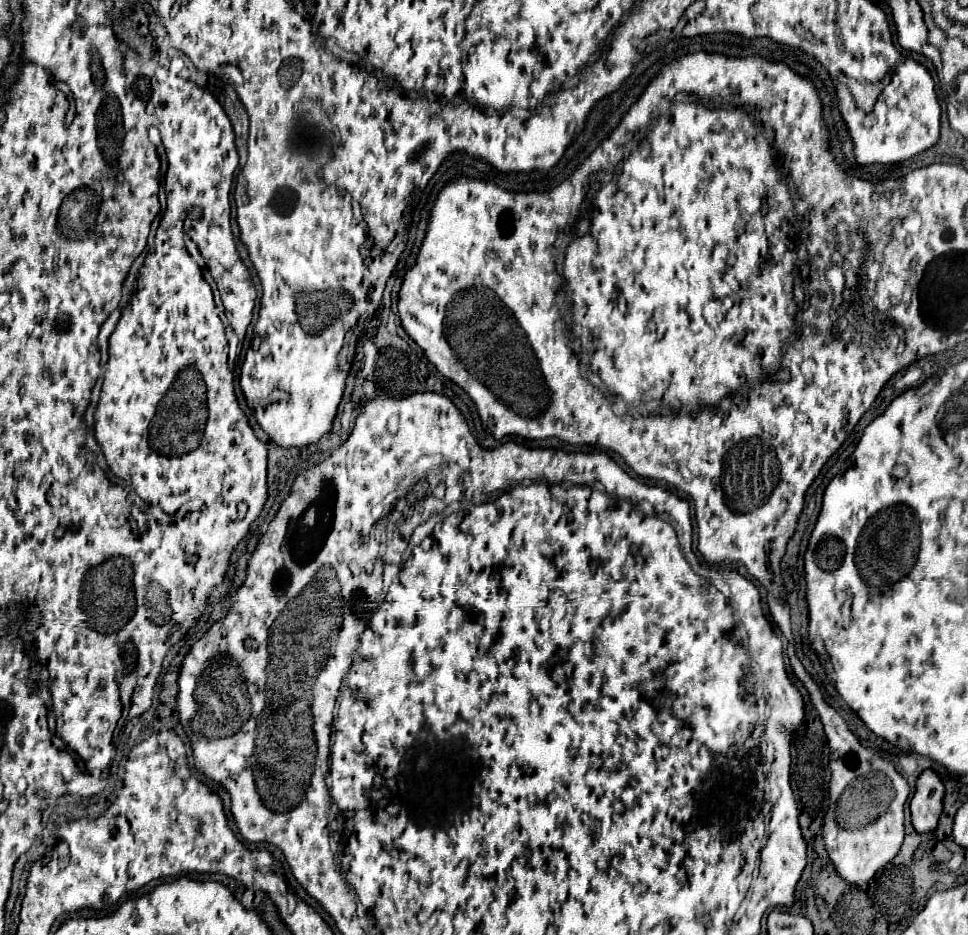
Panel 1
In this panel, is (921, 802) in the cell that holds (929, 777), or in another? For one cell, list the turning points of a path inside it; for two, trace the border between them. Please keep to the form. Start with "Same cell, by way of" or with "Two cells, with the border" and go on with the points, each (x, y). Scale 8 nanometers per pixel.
Same cell, by way of (923, 790)

